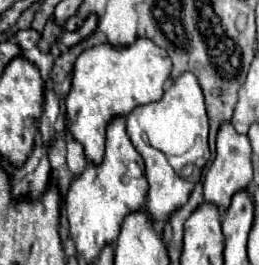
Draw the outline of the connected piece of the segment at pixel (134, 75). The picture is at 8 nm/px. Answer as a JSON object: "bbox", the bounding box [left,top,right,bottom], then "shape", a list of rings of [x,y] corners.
{"bbox":[65,38,171,164],"shape":[[[137,38],[129,48],[99,44],[87,48],[75,60],[71,74],[71,92],[65,98],[67,132],[83,146],[87,162],[101,164],[105,152],[107,124],[117,116],[127,116],[133,108],[157,102],[163,96],[165,82],[171,74],[171,62],[165,50],[147,38]]]}

